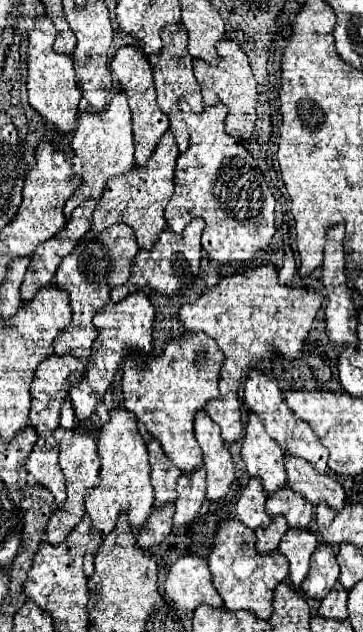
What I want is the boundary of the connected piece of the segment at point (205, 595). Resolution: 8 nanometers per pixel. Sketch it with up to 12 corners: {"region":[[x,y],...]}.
{"region":[[200,556],[178,558],[168,570],[166,596],[182,610],[222,606]]}

